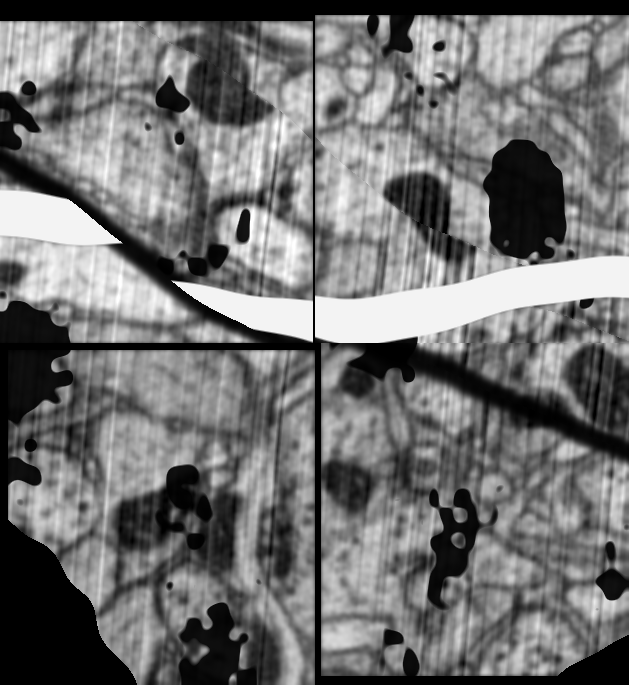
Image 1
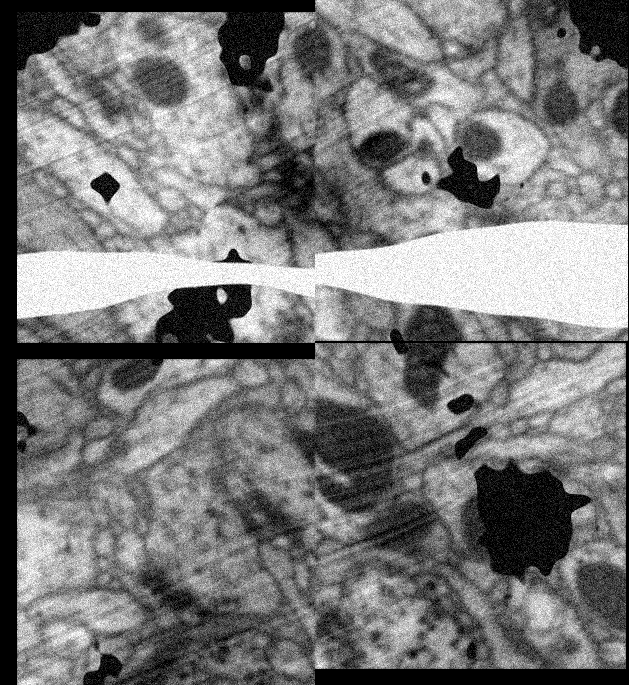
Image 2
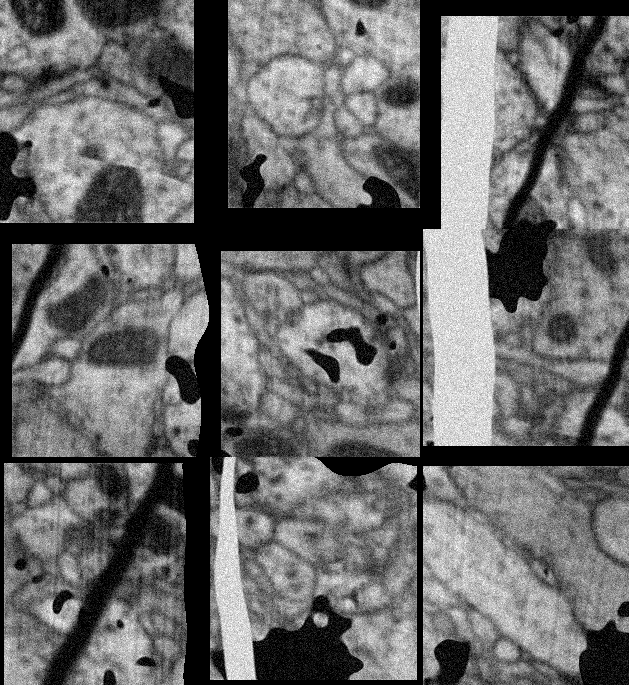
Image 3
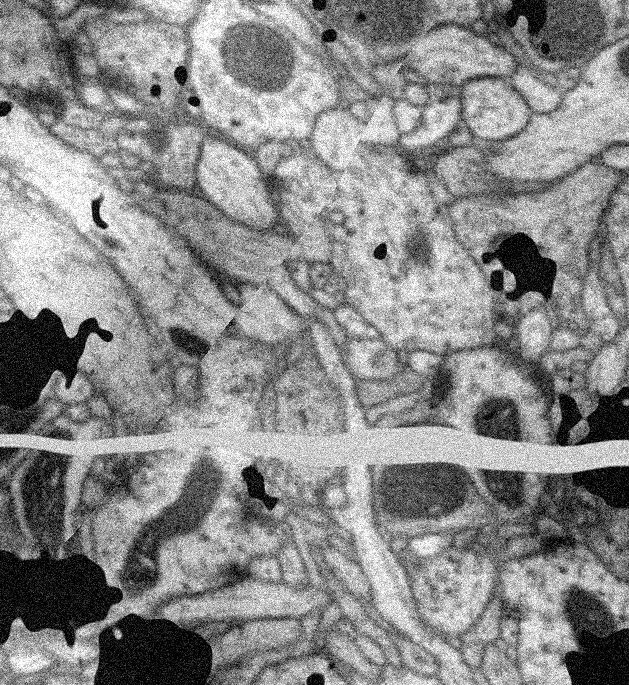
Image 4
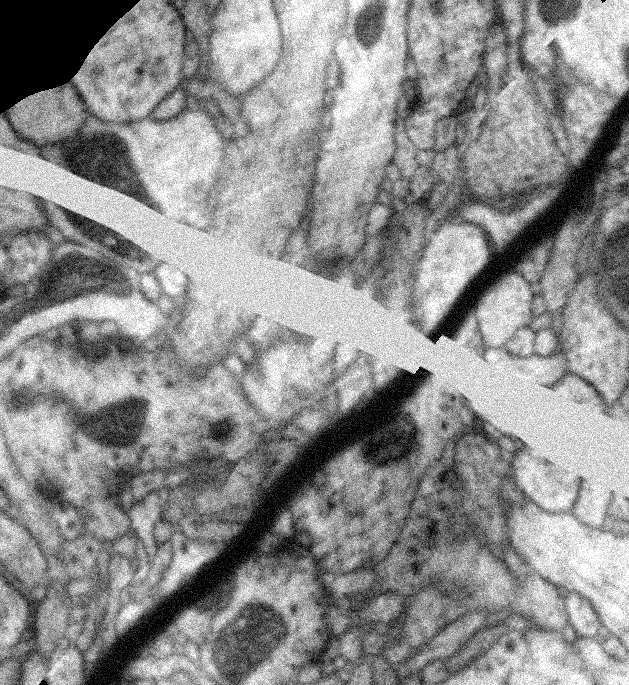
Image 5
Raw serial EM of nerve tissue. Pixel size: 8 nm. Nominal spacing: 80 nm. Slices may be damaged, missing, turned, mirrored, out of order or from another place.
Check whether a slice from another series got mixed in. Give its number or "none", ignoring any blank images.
none

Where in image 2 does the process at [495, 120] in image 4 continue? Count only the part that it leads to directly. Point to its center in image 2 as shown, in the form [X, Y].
[498, 145]

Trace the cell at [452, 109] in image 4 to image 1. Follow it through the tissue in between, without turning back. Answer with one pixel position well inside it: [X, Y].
[374, 108]

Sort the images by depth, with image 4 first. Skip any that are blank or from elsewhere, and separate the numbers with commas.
4, 5, 1, 3, 2

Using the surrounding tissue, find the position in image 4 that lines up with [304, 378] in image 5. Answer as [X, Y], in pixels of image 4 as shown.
[252, 313]

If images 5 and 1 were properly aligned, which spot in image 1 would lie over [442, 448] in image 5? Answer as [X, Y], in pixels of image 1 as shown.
[426, 153]

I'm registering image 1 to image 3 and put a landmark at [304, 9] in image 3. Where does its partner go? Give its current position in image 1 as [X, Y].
[457, 141]

